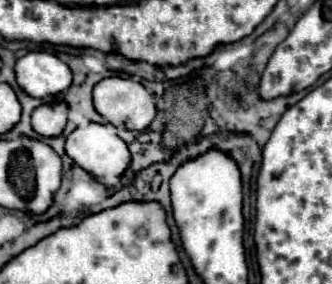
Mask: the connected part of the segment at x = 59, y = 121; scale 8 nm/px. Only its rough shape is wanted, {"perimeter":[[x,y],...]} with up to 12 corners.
{"perimeter":[[42,103],[32,111],[32,129],[56,137],[68,121],[66,103]]}

